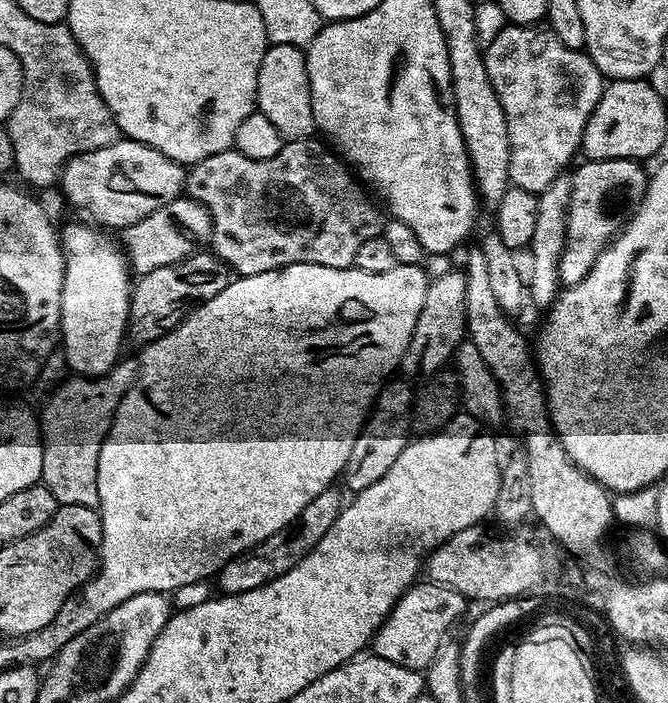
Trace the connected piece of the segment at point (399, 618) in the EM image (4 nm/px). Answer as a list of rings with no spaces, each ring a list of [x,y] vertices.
[[[417,582],[403,592],[382,626],[372,635],[371,651],[386,658],[386,662],[394,662],[394,666],[423,673],[432,665],[432,659],[445,643],[444,635],[463,618],[468,607],[469,601],[458,594],[458,590],[431,582]]]

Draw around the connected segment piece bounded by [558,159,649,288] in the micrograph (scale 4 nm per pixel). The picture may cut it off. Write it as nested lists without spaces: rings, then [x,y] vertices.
[[[590,160],[575,165],[568,204],[565,246],[558,262],[558,276],[564,288],[574,286],[590,274],[598,254],[616,239],[630,213],[639,206],[648,189],[649,173],[638,160]]]

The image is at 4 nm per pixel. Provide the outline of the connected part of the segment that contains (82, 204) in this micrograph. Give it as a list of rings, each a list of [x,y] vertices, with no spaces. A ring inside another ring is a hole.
[[[118,138],[110,146],[102,146],[98,150],[90,150],[73,156],[60,173],[59,188],[61,194],[64,195],[65,202],[70,207],[77,208],[84,215],[81,217],[87,218],[93,225],[104,230],[113,230],[112,228],[123,230],[134,222],[142,222],[146,214],[154,214],[154,210],[177,199],[186,188],[186,168],[185,165],[166,158],[166,154],[142,142]]]

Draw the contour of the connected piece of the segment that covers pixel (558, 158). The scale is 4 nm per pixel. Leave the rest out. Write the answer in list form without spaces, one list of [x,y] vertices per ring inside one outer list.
[[[508,24],[505,26],[494,38],[494,42],[490,42],[484,48],[484,65],[490,74],[490,82],[498,94],[498,102],[502,102],[502,110],[506,114],[506,126],[508,127],[508,137],[510,138],[510,178],[512,179],[512,184],[522,190],[530,190],[537,194],[542,193],[547,190],[555,179],[561,176],[565,171],[564,167],[568,163],[571,165],[577,159],[575,156],[576,152],[578,156],[581,151],[580,143],[584,137],[586,122],[590,118],[590,114],[594,114],[594,110],[604,93],[605,77],[600,75],[598,66],[589,58],[587,51],[571,48],[570,46],[562,46],[562,42],[558,42],[556,35],[547,27],[529,26],[527,24]]]

